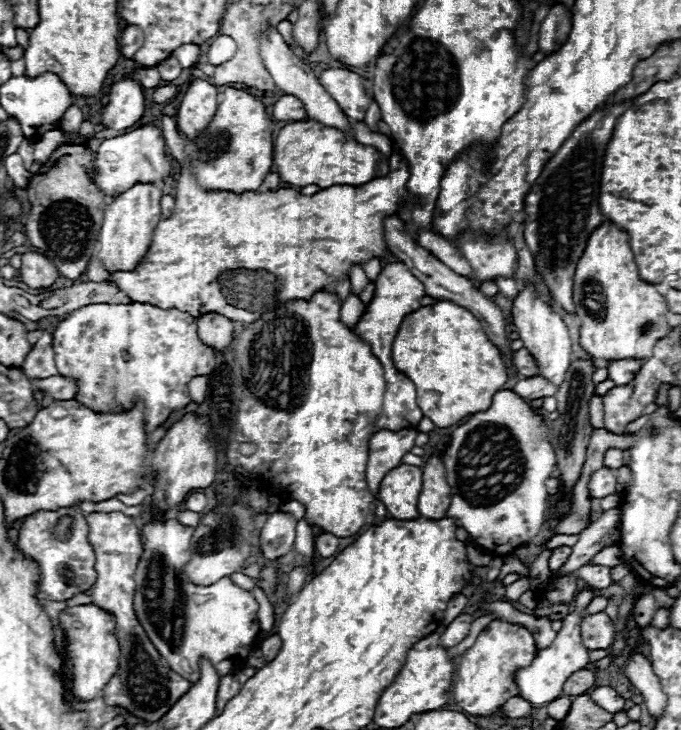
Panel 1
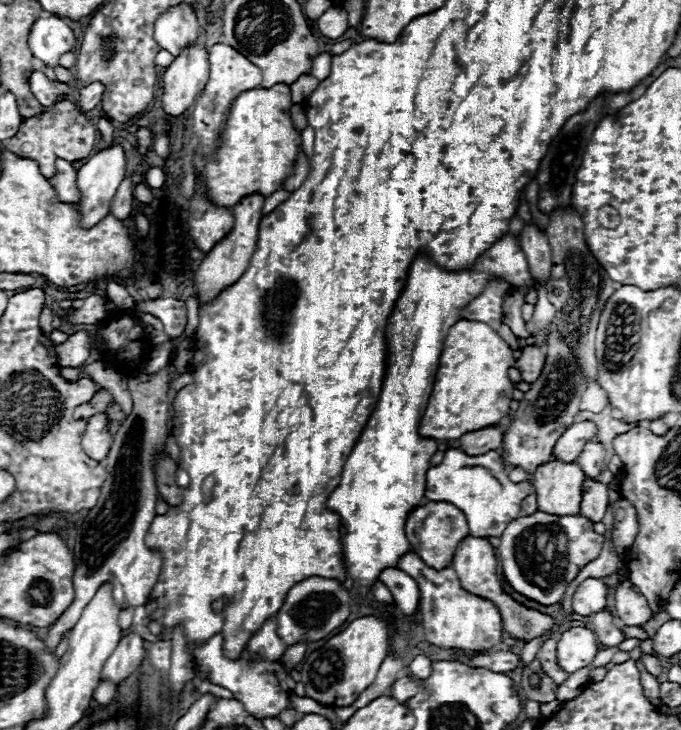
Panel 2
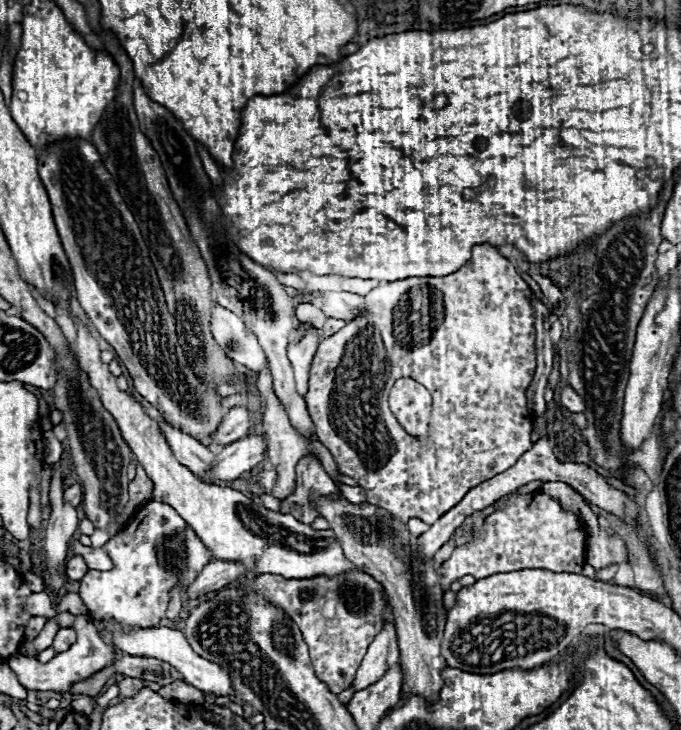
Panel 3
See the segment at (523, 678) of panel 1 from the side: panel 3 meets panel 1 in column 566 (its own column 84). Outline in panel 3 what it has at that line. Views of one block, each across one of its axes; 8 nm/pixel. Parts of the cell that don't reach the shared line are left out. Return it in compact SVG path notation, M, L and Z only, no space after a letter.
M76 616L72 628L76 630L76 636L78 636L76 642L70 646L70 650L56 654L46 664L40 664L38 658L26 658L26 656L10 658L10 668L16 672L16 678L26 690L54 690L54 692L60 692L62 696L68 696L70 684L74 684L74 680L84 680L86 676L92 676L94 672L106 668L106 664L114 660L114 648L104 644L90 616Z

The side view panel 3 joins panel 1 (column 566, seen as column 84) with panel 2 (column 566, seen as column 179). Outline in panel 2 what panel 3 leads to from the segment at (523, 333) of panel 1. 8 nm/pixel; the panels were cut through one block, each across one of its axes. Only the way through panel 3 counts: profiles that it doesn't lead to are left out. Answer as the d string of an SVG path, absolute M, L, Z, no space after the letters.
M550 460L546 464L540 464L536 472L532 474L532 486L538 496L538 508L548 514L580 514L580 500L582 500L582 484L586 476L578 468L576 462L562 462L562 460Z

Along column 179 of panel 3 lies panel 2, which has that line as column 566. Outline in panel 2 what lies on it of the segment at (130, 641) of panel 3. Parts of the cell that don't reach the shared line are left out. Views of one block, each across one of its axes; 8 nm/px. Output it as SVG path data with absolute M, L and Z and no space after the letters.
M584 626L562 632L558 640L558 664L566 672L576 672L588 666L598 652L598 640L592 630Z

